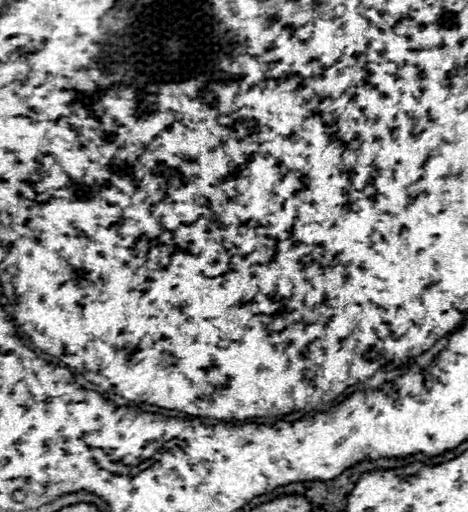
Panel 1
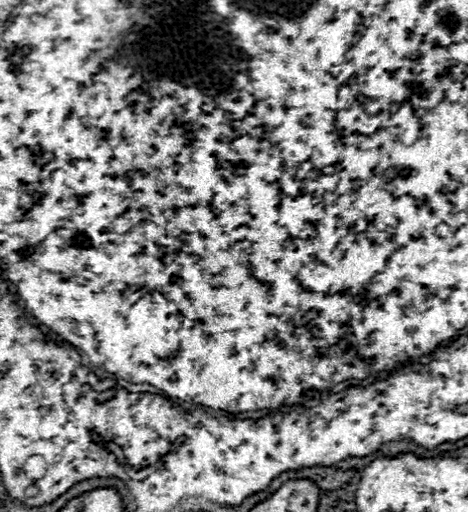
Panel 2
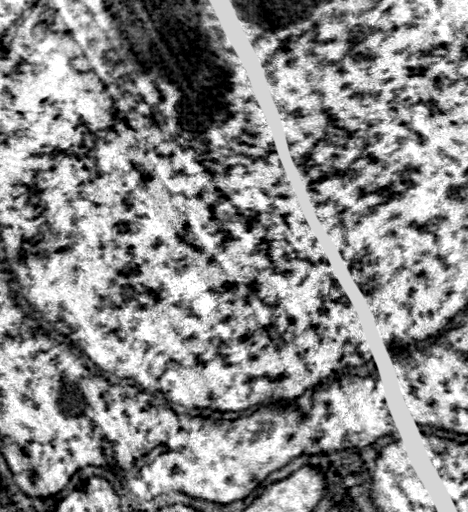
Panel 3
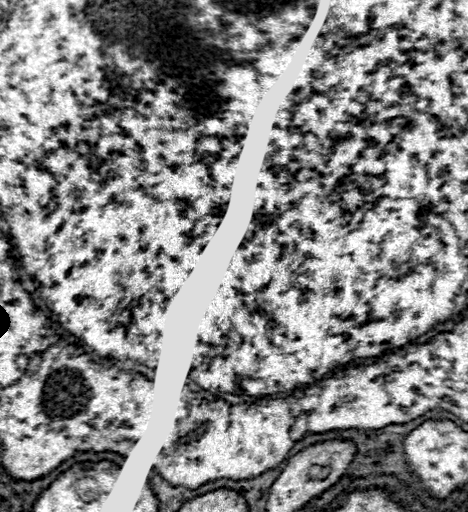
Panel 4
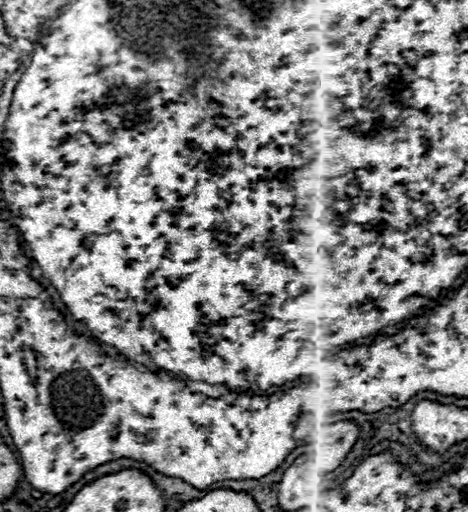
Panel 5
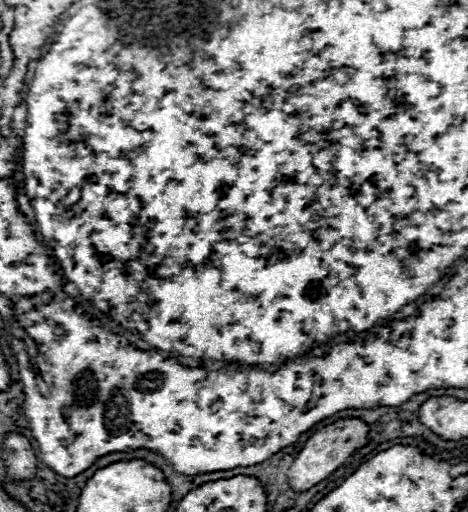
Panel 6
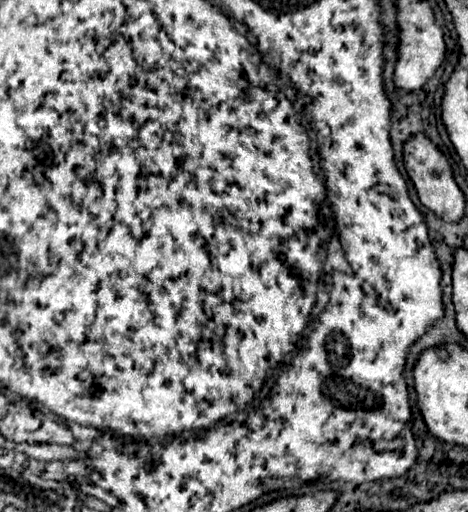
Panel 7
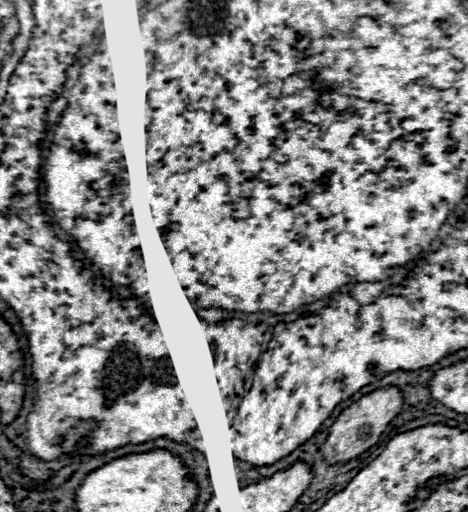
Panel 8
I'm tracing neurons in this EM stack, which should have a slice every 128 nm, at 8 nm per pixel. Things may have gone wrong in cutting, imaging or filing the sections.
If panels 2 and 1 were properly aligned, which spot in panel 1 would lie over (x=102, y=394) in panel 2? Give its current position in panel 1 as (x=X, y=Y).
(x=94, y=400)

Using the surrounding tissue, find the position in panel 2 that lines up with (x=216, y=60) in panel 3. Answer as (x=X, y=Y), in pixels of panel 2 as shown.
(x=229, y=59)

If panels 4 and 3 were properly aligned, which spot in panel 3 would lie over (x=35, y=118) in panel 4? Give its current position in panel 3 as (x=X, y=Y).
(x=48, y=127)

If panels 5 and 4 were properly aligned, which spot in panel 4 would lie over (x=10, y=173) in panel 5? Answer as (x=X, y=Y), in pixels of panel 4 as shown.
(x=9, y=164)

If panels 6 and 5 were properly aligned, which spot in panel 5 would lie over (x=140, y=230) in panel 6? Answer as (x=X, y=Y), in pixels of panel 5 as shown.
(x=137, y=238)

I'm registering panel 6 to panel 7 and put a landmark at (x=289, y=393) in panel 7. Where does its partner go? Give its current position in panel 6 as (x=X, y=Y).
(x=115, y=334)

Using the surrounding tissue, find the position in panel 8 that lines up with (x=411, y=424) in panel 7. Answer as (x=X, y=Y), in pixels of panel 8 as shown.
(x=76, y=463)

